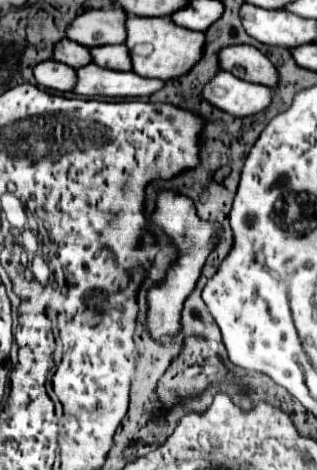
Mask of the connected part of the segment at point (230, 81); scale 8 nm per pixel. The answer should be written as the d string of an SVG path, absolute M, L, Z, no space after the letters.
M217 70L215 76L205 82L201 94L203 100L233 116L257 114L271 102L271 90L267 86L249 84L225 70Z

